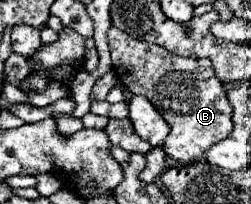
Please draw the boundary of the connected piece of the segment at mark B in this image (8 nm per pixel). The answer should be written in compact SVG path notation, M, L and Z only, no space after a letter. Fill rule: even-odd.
M115 26L109 28L107 38L113 70L119 82L133 94L145 96L169 124L171 132L163 142L167 156L181 164L191 164L201 158L207 148L231 134L233 108L225 96L223 82L215 78L209 58L183 58L179 54L171 54L167 48L131 38Z

